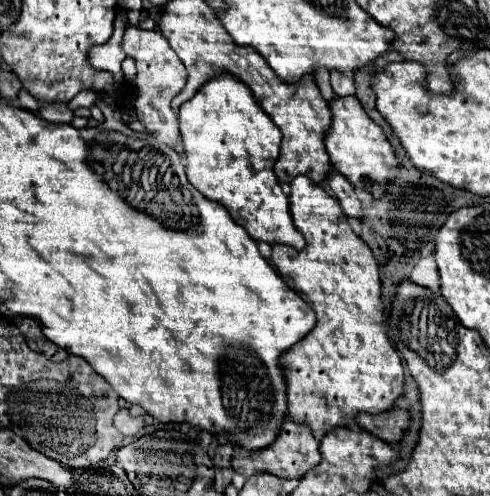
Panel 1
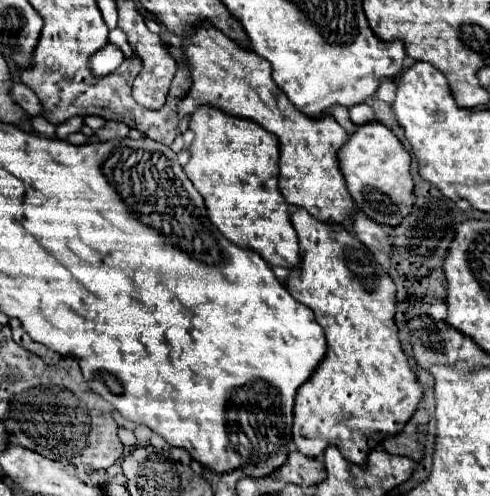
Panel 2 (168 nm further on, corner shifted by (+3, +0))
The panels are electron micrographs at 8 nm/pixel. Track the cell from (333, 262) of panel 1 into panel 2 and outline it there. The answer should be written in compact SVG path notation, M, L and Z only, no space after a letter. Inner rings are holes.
M303 208L295 210L291 222L299 236L301 264L289 272L287 290L293 298L315 312L315 320L323 326L327 338L325 360L317 366L309 382L297 392L293 442L297 450L309 458L321 458L325 448L335 446L345 460L361 464L363 468L369 452L375 450L387 436L399 434L423 398L423 388L417 382L417 374L409 366L399 342L399 330L395 326L397 290L391 276L373 260L371 252L345 228L325 224L309 216Z

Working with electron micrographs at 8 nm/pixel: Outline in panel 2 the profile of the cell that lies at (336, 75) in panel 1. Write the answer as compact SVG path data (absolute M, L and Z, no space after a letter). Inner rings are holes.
M357 104L357 106L353 106L353 108L349 110L349 116L351 116L353 124L369 124L369 122L373 122L373 120L377 122L375 112L371 110L369 104Z

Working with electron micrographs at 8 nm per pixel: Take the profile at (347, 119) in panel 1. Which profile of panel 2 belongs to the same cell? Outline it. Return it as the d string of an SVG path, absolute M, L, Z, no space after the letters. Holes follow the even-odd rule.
M381 122L357 126L349 142L339 152L341 172L347 180L347 188L361 212L377 224L399 226L413 208L413 178L409 174L411 156L397 140L397 136Z

